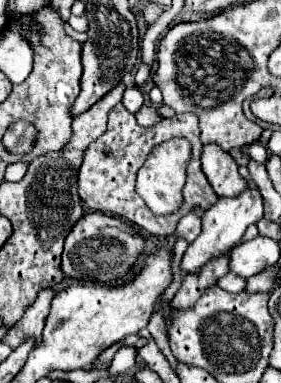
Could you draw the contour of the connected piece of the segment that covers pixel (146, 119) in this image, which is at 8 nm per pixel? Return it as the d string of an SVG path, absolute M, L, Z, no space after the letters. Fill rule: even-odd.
M143 105L137 113L135 113L135 119L139 125L143 127L151 127L155 125L157 121L161 121L161 117L157 115L157 107L149 107L149 105Z

